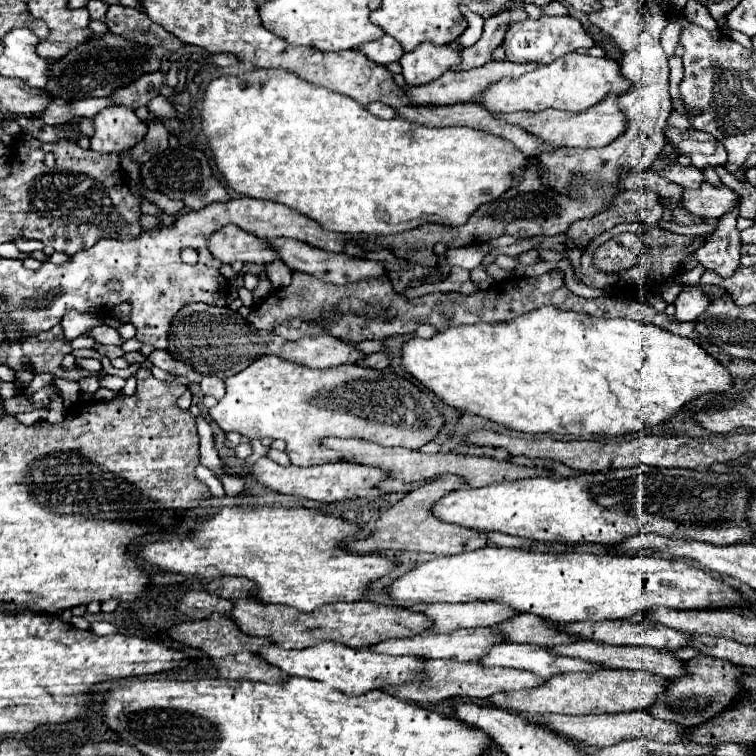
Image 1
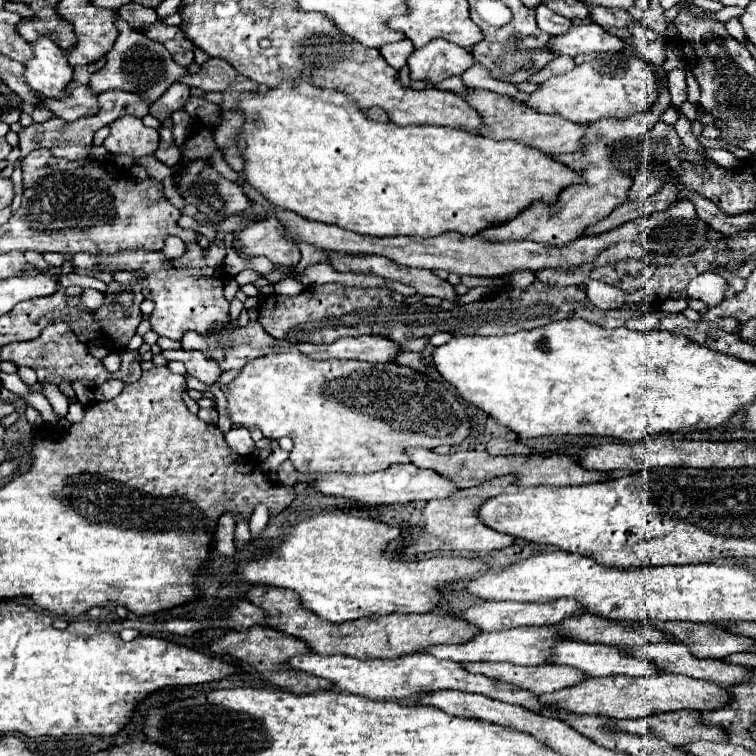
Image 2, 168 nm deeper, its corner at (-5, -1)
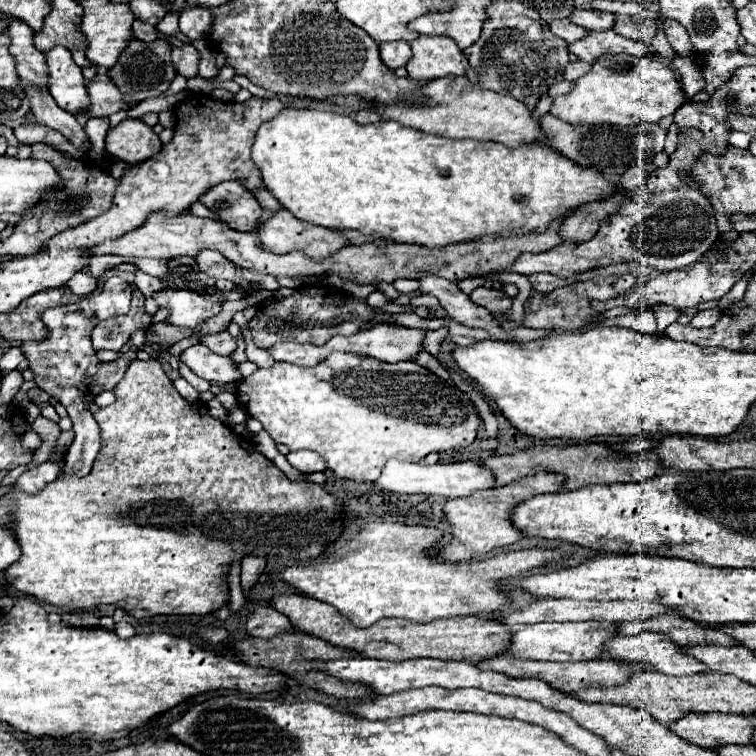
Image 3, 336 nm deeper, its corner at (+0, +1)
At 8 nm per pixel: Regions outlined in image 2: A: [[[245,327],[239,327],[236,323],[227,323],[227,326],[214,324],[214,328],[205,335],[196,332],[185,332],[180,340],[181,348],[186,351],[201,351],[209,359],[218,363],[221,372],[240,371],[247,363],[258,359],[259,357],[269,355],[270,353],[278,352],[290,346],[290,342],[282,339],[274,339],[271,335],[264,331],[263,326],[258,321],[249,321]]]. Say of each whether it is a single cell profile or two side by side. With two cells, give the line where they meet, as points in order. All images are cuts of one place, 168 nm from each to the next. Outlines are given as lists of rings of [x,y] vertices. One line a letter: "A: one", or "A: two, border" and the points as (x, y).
A: one

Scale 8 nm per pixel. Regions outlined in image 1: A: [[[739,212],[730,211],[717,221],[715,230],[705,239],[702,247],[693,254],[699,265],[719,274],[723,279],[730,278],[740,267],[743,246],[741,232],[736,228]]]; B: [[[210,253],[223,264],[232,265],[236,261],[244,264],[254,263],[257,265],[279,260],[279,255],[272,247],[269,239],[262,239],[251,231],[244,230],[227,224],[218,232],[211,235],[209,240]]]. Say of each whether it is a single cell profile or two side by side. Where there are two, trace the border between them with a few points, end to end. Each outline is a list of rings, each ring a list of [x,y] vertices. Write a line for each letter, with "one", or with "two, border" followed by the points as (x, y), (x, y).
A: one
B: one

